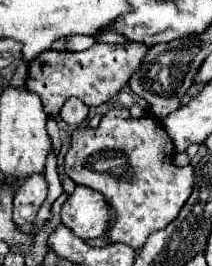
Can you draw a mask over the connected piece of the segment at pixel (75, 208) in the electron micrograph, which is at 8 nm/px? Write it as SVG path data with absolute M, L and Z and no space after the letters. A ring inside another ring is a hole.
M75 186L61 208L61 222L81 240L103 236L109 220L111 214L103 194L87 186Z

